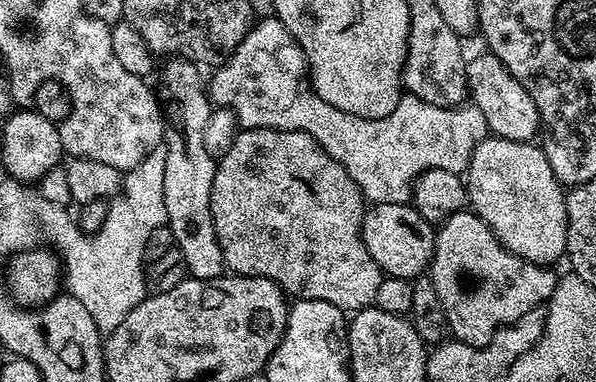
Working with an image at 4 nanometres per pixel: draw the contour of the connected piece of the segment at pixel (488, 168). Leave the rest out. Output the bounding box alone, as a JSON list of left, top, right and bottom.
[467,135,567,265]

